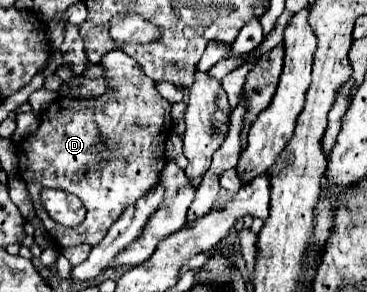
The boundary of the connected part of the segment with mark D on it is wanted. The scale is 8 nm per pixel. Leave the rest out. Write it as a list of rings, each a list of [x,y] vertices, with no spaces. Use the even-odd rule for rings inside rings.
[[[111,50],[101,64],[107,70],[105,80],[113,88],[113,94],[91,100],[69,100],[67,106],[63,100],[55,100],[41,114],[39,128],[17,148],[19,174],[27,184],[35,214],[61,248],[75,244],[95,246],[131,202],[137,202],[151,186],[157,186],[167,162],[165,140],[171,132],[171,104],[159,96],[155,82],[125,52]],[[43,188],[61,188],[79,196],[87,208],[85,220],[71,228],[51,220],[41,204]]]

